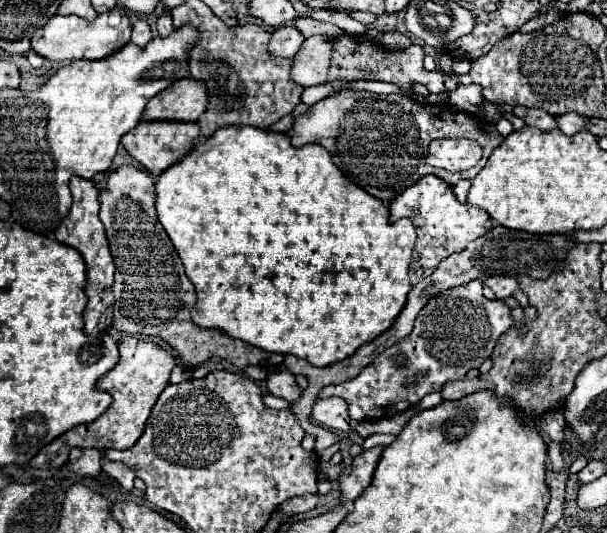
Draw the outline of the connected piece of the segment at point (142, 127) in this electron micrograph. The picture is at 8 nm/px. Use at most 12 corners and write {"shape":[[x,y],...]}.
{"shape":[[138,123],[122,137],[152,175],[200,141],[198,123]]}

